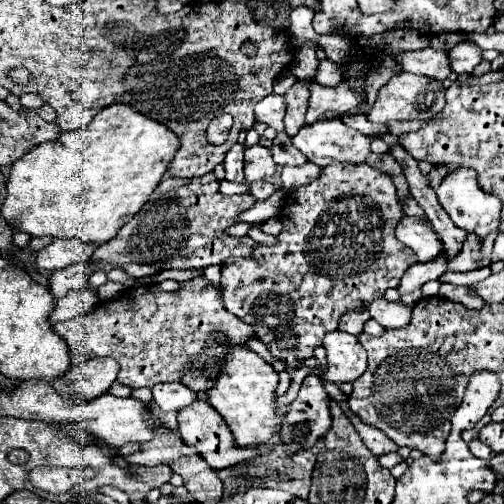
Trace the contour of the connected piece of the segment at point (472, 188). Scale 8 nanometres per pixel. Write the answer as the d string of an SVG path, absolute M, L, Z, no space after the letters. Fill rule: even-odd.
M461 168L461 170L453 170L449 172L443 182L439 184L439 188L435 190L439 204L443 206L443 210L449 214L449 218L463 230L467 232L475 232L479 238L485 238L487 234L491 234L493 230L499 228L499 214L501 214L501 202L497 200L497 196L487 194L479 188L477 184L477 174L473 174L473 170L469 168Z

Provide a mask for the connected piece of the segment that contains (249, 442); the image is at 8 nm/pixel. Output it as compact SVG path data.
M213 334L213 336L219 338L229 348L229 352L223 362L223 374L217 378L215 386L207 392L207 400L225 418L237 446L247 448L247 446L267 444L271 436L277 434L279 430L279 418L275 406L277 372L273 370L271 364L267 364L247 346L229 346L225 334Z

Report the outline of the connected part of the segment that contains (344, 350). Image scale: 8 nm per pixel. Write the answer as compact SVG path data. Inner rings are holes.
M335 330L325 334L323 348L327 352L325 382L355 382L367 368L367 352L357 336Z

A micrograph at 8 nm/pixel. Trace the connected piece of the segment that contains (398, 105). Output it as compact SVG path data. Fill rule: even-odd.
M401 72L393 76L379 92L377 100L367 114L369 122L379 122L387 124L391 120L429 120L435 114L439 114L445 106L445 88L439 80L427 78L427 76L417 76L409 72Z

